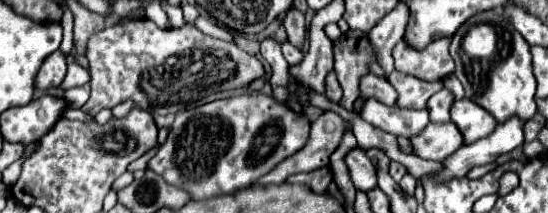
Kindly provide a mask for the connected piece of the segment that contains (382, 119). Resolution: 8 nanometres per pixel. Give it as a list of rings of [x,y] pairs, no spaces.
[[[367,97],[361,109],[361,119],[371,123],[373,127],[393,133],[395,137],[415,137],[415,133],[421,133],[423,127],[429,123],[427,109],[413,111],[413,109],[399,109],[399,107],[389,107],[379,103],[373,97]]]

